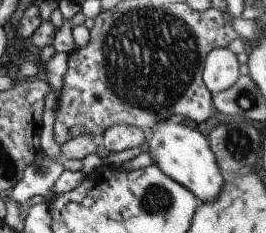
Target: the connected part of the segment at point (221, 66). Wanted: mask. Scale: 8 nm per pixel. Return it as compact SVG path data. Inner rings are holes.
M228 47L215 48L206 57L203 81L212 95L228 90L240 78L240 62Z

